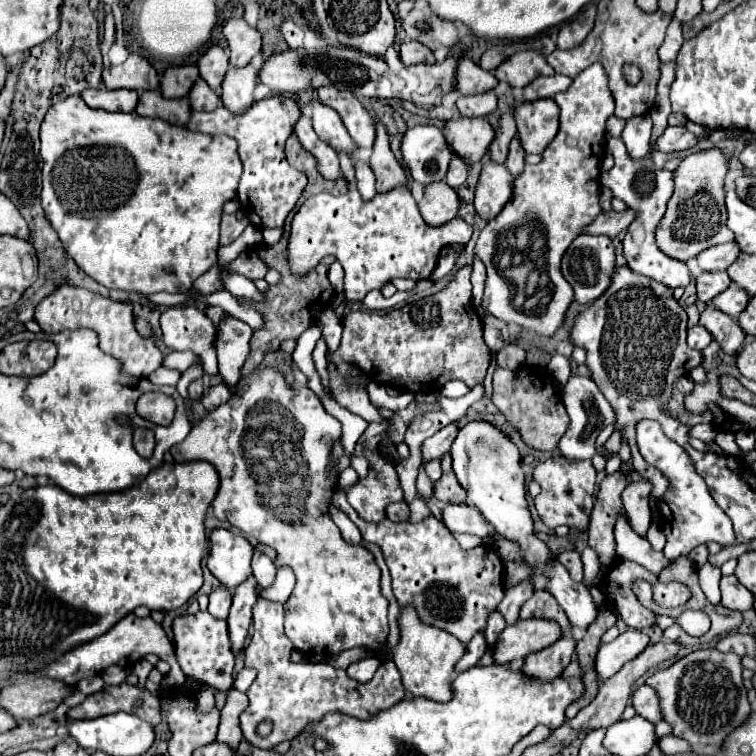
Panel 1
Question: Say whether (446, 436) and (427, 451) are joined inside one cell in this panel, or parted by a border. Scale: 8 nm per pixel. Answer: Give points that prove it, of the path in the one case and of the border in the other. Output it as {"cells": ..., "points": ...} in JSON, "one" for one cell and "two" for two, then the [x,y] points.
{"cells":"one","points":[[436,441]]}

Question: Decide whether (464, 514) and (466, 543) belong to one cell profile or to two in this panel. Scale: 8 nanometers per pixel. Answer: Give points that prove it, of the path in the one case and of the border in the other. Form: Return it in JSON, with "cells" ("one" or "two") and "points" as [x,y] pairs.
{"cells":"two","points":[[452,534],[470,534],[478,536],[486,542]]}

